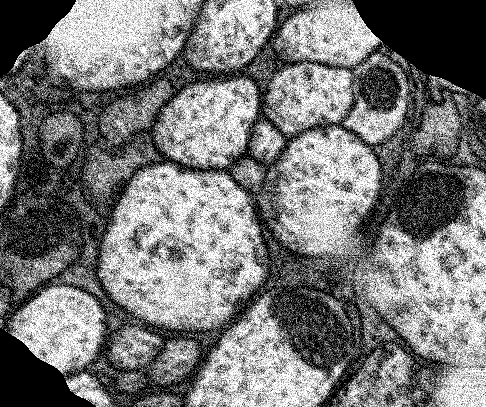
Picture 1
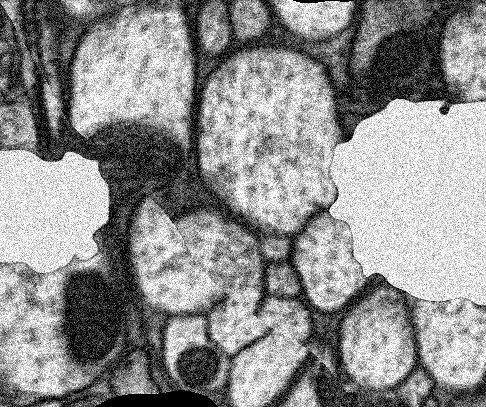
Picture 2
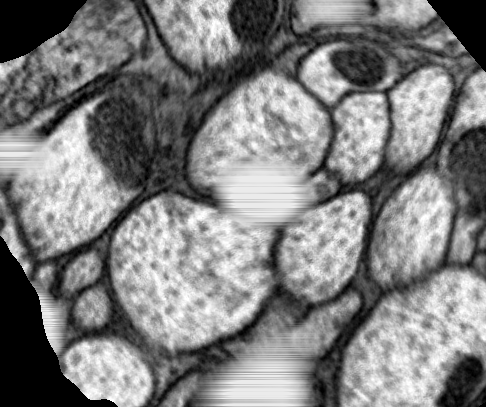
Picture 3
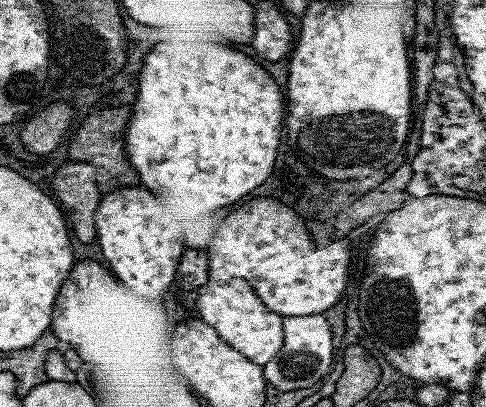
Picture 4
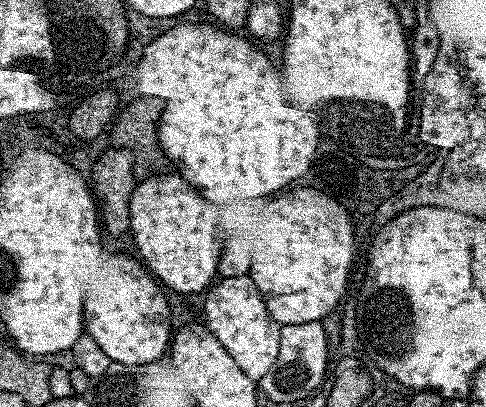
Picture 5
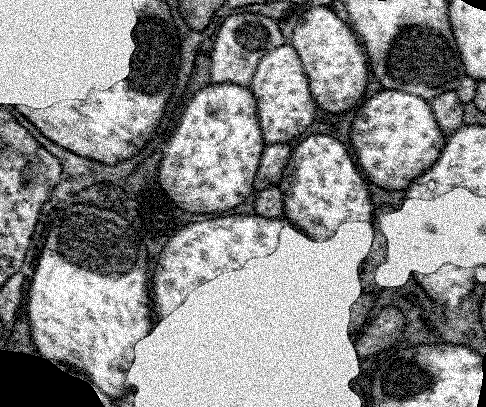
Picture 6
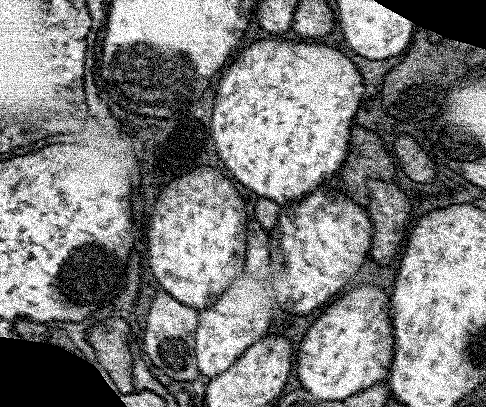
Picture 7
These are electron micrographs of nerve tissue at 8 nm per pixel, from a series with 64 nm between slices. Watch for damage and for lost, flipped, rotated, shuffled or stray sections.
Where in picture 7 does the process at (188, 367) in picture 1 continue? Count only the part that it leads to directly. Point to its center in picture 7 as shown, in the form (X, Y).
(274, 15)

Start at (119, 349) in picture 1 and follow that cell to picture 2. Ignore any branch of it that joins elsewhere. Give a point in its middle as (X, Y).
(250, 15)

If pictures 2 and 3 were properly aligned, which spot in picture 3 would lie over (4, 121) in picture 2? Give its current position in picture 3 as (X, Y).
(64, 61)

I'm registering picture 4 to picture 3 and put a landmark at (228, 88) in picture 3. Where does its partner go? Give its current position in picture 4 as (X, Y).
(354, 249)

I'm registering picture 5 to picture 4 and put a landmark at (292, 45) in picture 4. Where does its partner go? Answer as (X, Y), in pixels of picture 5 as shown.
(286, 30)

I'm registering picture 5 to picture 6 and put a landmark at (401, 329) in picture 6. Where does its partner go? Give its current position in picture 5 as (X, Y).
(74, 118)

